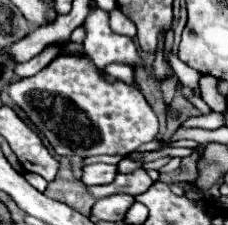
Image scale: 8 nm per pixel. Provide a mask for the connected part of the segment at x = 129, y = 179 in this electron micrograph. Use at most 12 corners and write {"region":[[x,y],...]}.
{"region":[[144,168],[118,174],[104,186],[88,186],[96,198],[140,194],[152,186]]}

